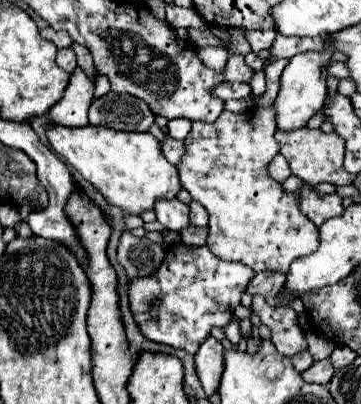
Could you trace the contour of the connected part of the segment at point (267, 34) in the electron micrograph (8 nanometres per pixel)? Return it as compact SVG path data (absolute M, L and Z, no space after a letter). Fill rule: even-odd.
M246 30L246 39L248 39L254 53L260 53L260 51L268 49L272 45L274 37L276 37L274 30Z

